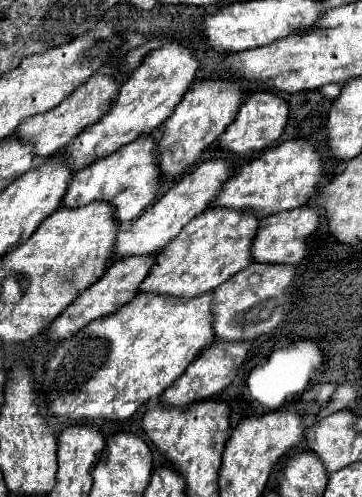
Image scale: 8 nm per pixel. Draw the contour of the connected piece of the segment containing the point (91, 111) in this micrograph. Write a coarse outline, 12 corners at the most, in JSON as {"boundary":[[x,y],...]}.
{"boundary":[[96,72],[16,134],[36,156],[60,152],[108,114],[120,86]]}

